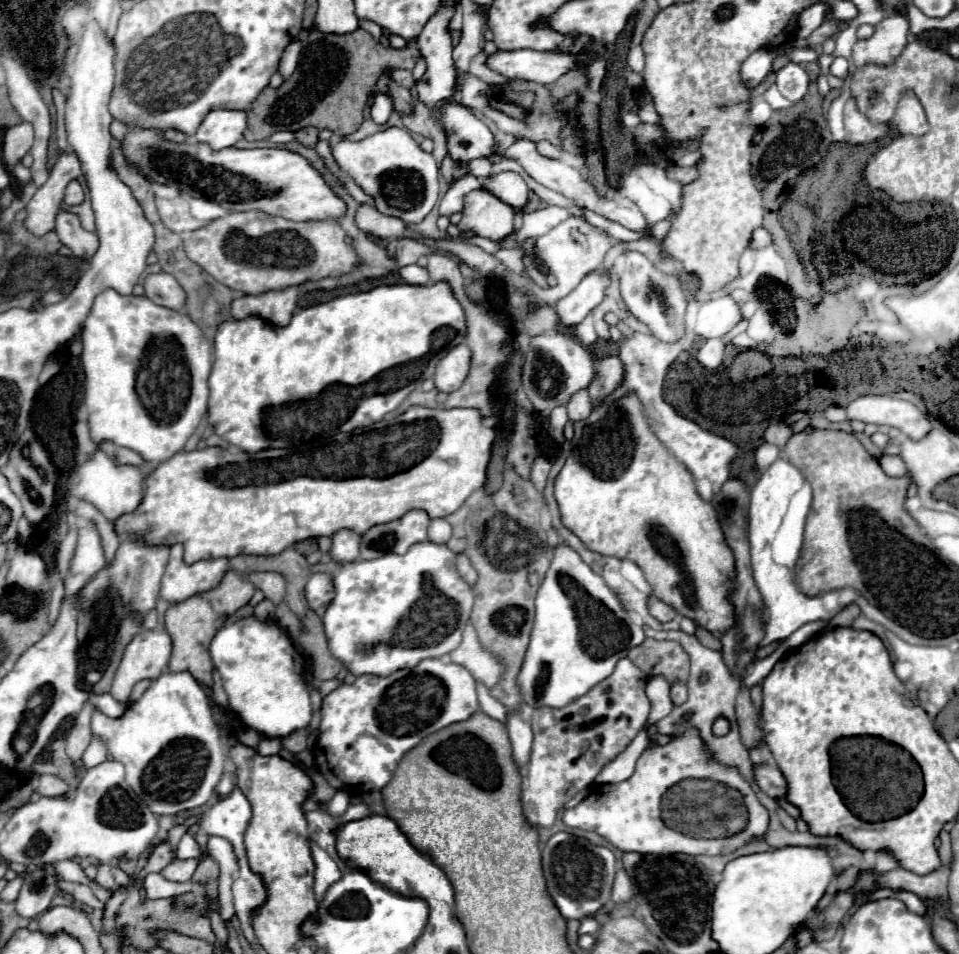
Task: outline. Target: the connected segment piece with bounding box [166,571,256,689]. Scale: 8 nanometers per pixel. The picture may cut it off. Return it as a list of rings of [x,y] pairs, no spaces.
[[[228,571],[222,579],[222,583],[216,587],[216,589],[210,589],[210,591],[204,591],[204,593],[198,593],[182,603],[176,603],[172,605],[168,611],[166,611],[166,631],[170,633],[172,641],[174,641],[174,649],[172,649],[172,657],[170,657],[170,663],[168,663],[168,669],[170,671],[190,671],[202,685],[206,685],[208,689],[212,689],[214,685],[214,679],[212,679],[212,671],[214,671],[214,665],[212,665],[212,659],[210,659],[210,641],[212,637],[218,633],[220,627],[224,627],[228,615],[236,613],[240,607],[244,607],[250,597],[254,595],[254,585],[244,581],[236,571]]]

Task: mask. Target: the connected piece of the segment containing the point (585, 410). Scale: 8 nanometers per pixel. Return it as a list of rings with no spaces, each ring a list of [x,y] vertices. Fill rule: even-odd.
[[[580,391],[578,395],[574,395],[574,399],[570,399],[570,403],[566,405],[566,409],[568,409],[568,417],[570,417],[572,423],[588,419],[590,413],[592,413],[588,391]]]

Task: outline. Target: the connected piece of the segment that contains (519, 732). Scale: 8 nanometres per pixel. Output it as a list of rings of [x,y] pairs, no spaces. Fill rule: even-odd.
[[[512,713],[508,719],[508,735],[512,741],[512,759],[516,767],[526,767],[530,761],[530,751],[532,751],[532,729],[528,723],[520,719],[518,713]]]

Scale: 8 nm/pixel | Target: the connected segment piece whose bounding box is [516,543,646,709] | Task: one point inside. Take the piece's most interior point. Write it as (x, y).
(579, 618)

